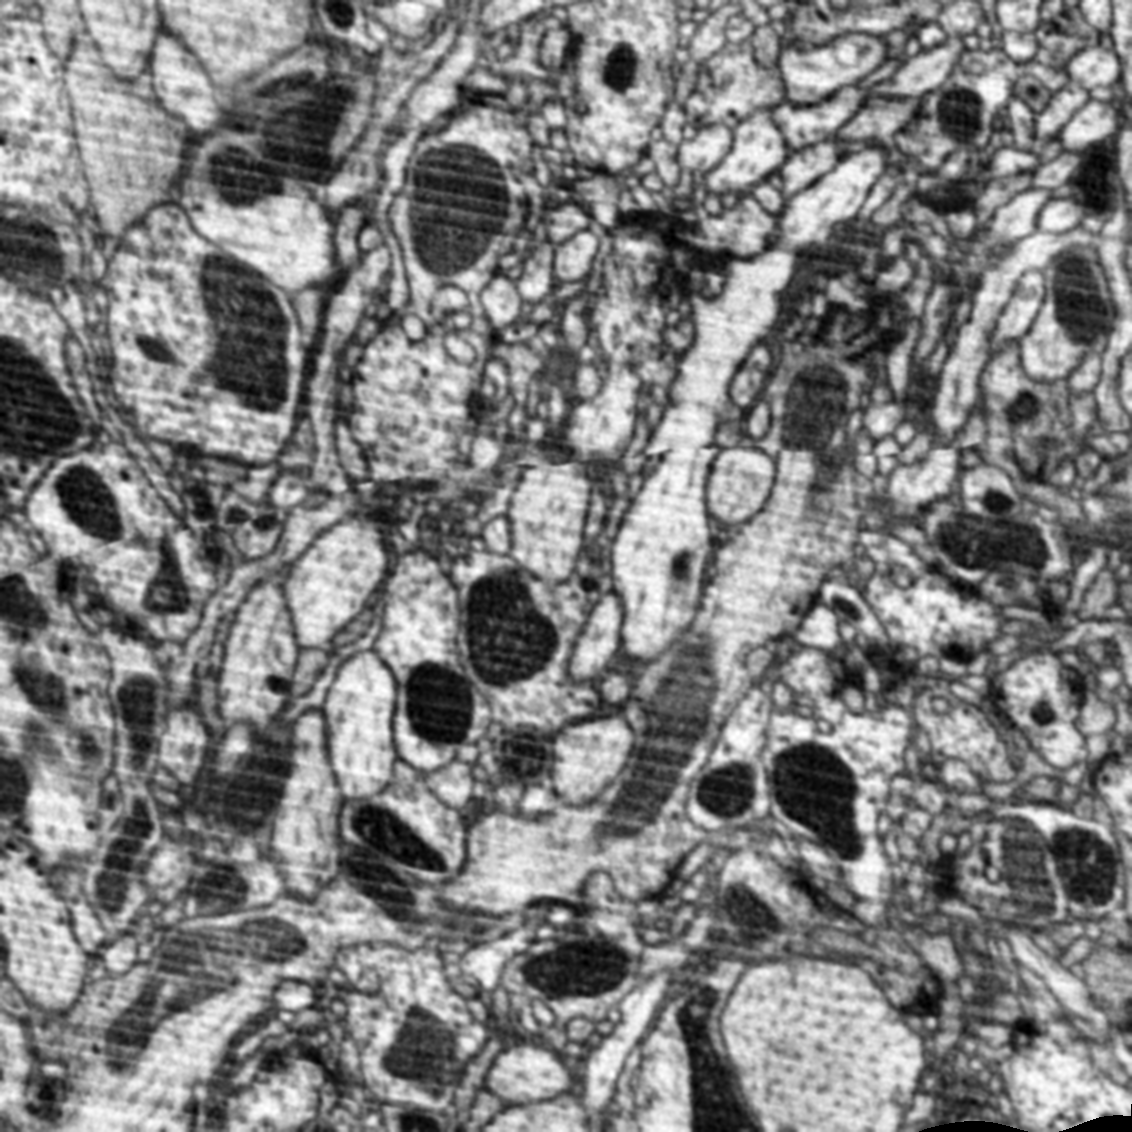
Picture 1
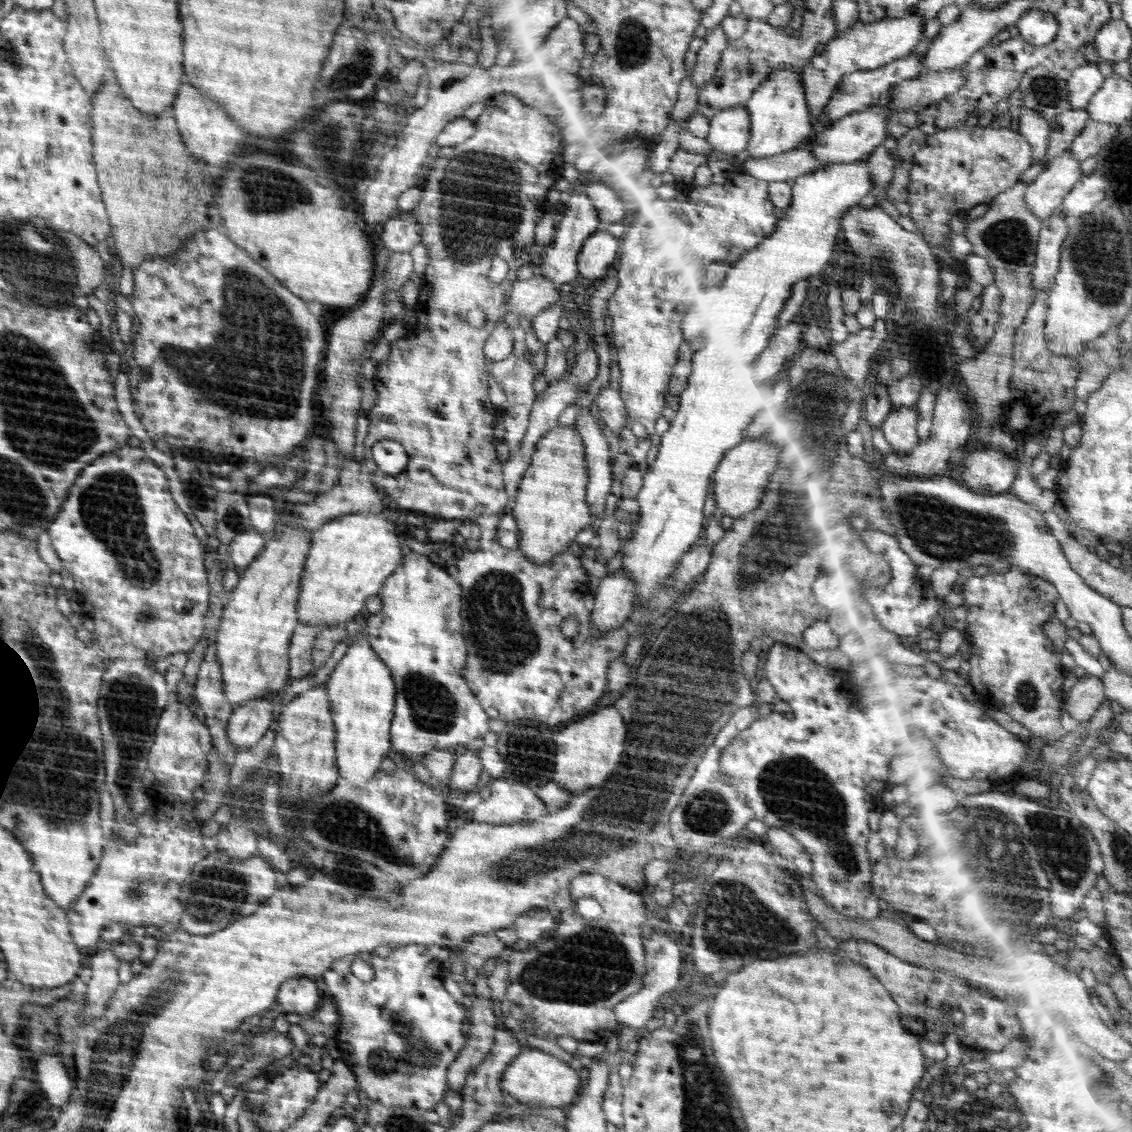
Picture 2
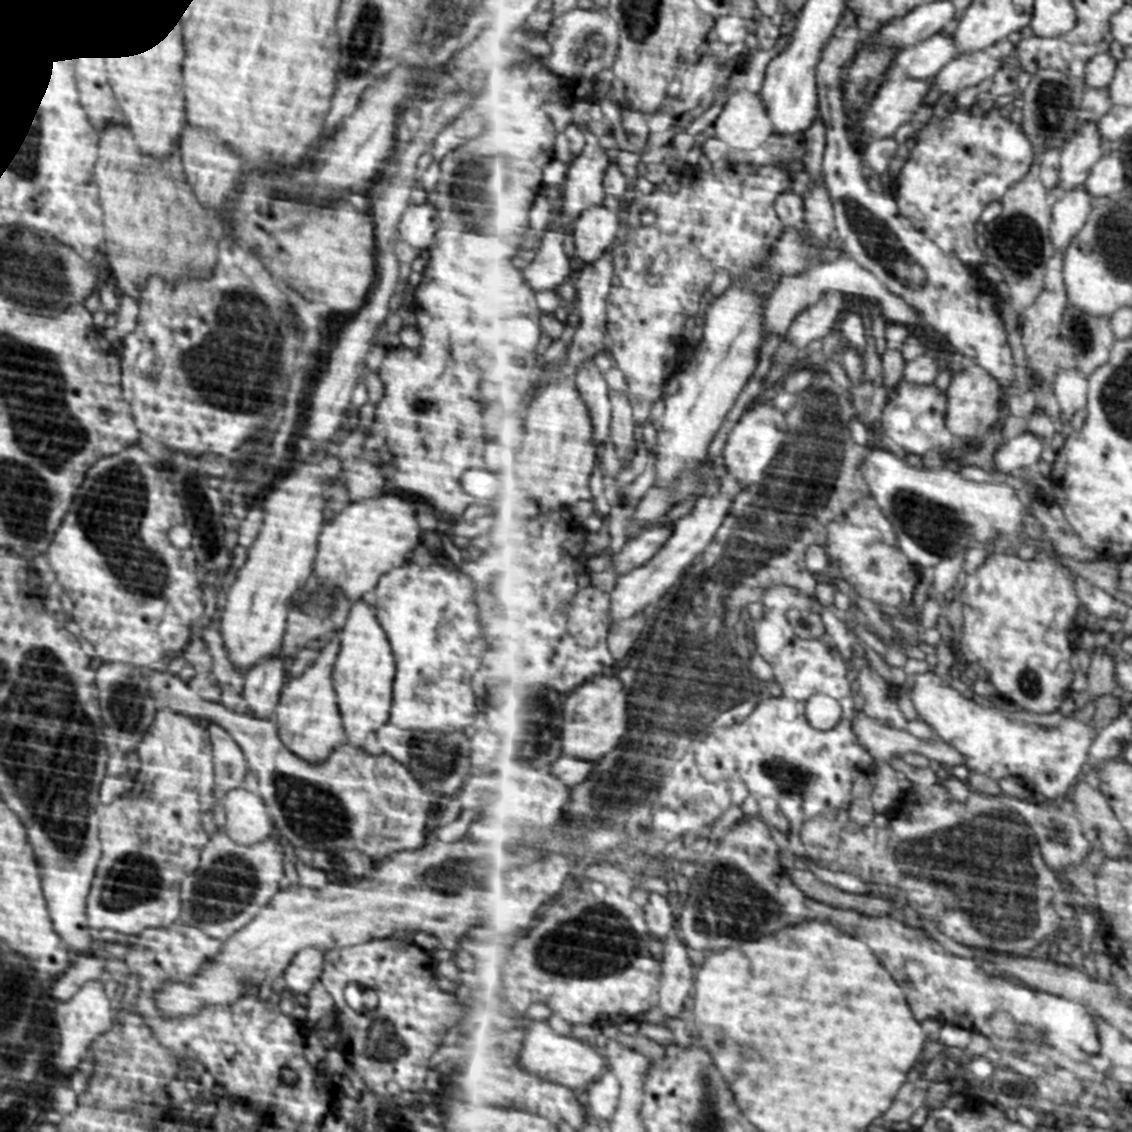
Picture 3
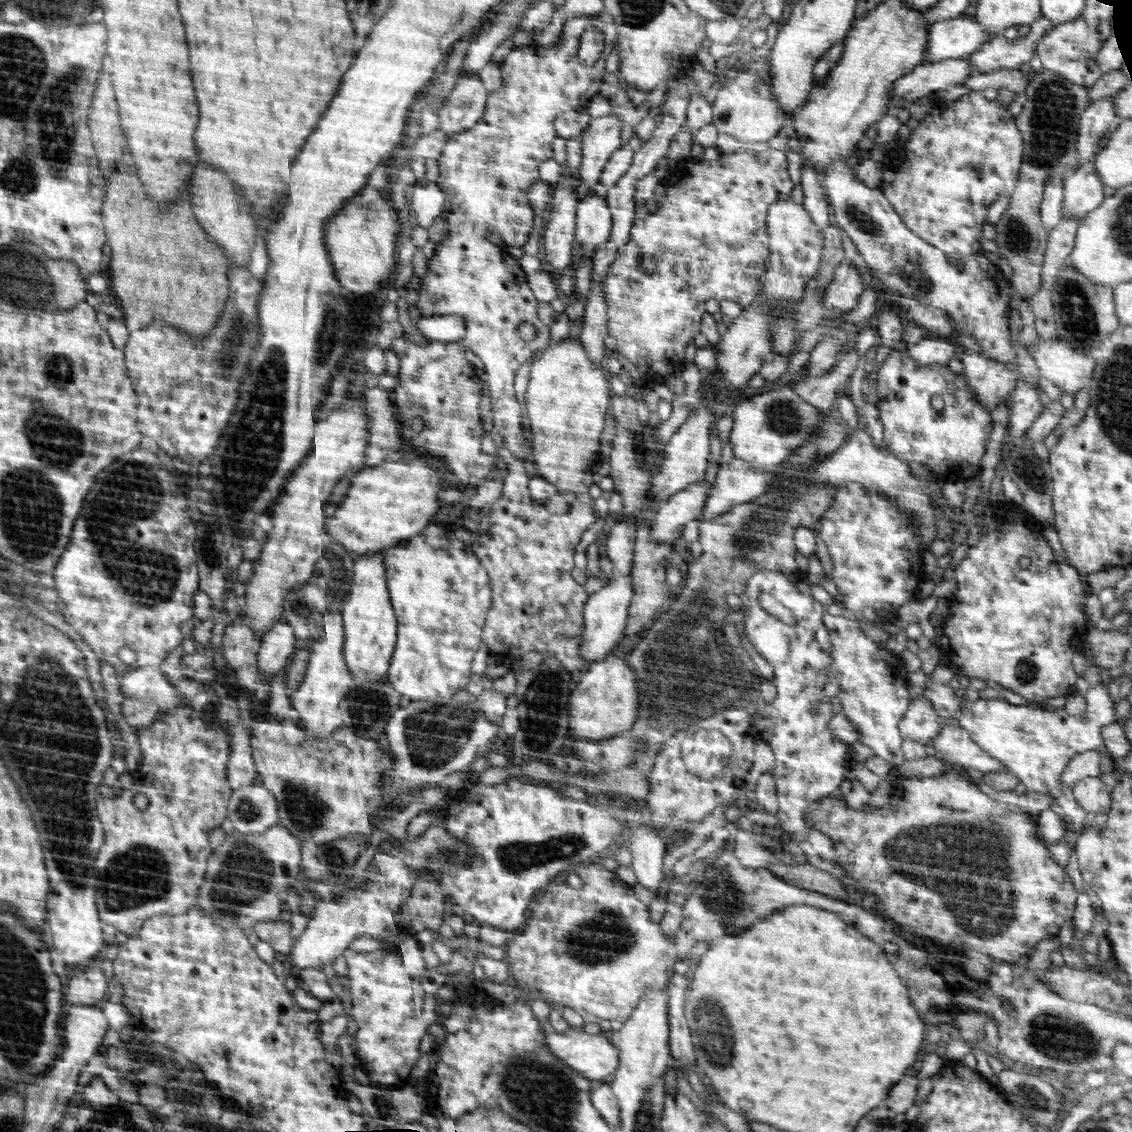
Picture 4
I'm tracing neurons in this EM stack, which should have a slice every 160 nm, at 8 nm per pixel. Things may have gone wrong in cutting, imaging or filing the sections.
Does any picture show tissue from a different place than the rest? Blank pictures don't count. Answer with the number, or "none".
none

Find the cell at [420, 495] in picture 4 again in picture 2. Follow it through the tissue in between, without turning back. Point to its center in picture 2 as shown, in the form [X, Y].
[352, 558]

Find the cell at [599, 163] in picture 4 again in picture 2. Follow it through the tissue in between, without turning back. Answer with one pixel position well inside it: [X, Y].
[561, 265]

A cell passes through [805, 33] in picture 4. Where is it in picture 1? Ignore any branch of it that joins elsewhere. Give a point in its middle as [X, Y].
[759, 149]

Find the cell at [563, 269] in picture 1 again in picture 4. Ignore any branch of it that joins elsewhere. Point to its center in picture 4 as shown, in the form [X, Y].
[593, 226]

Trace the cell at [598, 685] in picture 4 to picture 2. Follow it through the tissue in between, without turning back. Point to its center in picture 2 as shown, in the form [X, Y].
[588, 752]

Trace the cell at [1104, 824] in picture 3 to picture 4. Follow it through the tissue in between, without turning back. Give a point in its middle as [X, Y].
[1093, 794]

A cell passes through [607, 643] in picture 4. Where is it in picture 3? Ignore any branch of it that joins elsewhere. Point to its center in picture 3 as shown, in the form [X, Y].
[636, 590]

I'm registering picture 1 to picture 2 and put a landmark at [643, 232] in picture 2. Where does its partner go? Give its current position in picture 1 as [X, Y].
[622, 228]

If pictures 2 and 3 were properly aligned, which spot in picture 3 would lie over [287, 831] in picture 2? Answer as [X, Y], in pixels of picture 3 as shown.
[283, 832]

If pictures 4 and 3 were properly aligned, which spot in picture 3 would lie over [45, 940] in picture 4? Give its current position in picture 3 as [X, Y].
[43, 938]

